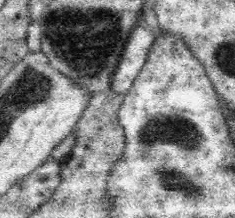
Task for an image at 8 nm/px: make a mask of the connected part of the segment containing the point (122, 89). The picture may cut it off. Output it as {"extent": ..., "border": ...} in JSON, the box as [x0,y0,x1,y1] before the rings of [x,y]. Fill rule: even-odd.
{"extent":[111,17,156,96],"border":[[[140,17],[140,23],[131,32],[128,43],[120,57],[120,65],[111,79],[112,92],[125,96],[133,87],[140,70],[146,65],[148,55],[154,46],[156,37],[148,29],[147,23]]]}

